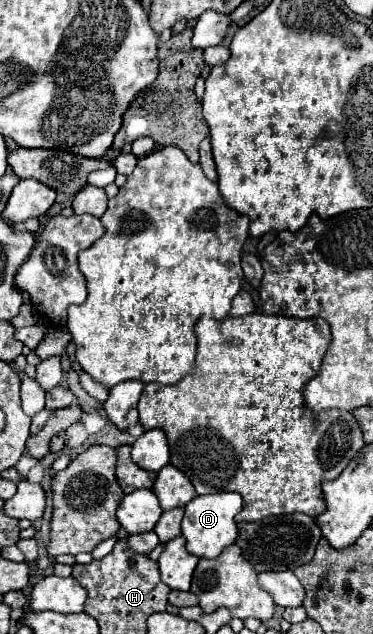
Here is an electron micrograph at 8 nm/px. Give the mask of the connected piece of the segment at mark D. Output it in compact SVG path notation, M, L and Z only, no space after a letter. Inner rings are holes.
M213 493L213 495L201 495L195 497L195 501L187 503L185 517L181 523L181 535L187 539L187 551L195 557L207 557L215 559L227 549L227 545L235 543L237 537L237 525L235 515L241 511L241 497L239 493Z

